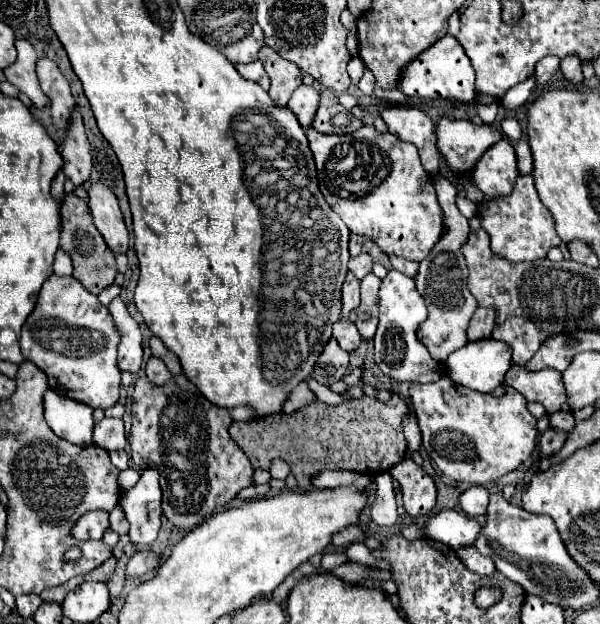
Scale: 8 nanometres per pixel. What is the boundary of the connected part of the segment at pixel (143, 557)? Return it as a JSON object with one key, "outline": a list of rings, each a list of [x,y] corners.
{"outline":[[[144,549],[144,551],[138,551],[126,565],[126,575],[132,575],[132,577],[146,577],[146,573],[152,573],[156,567],[160,565],[160,557],[150,551],[150,549]]]}

